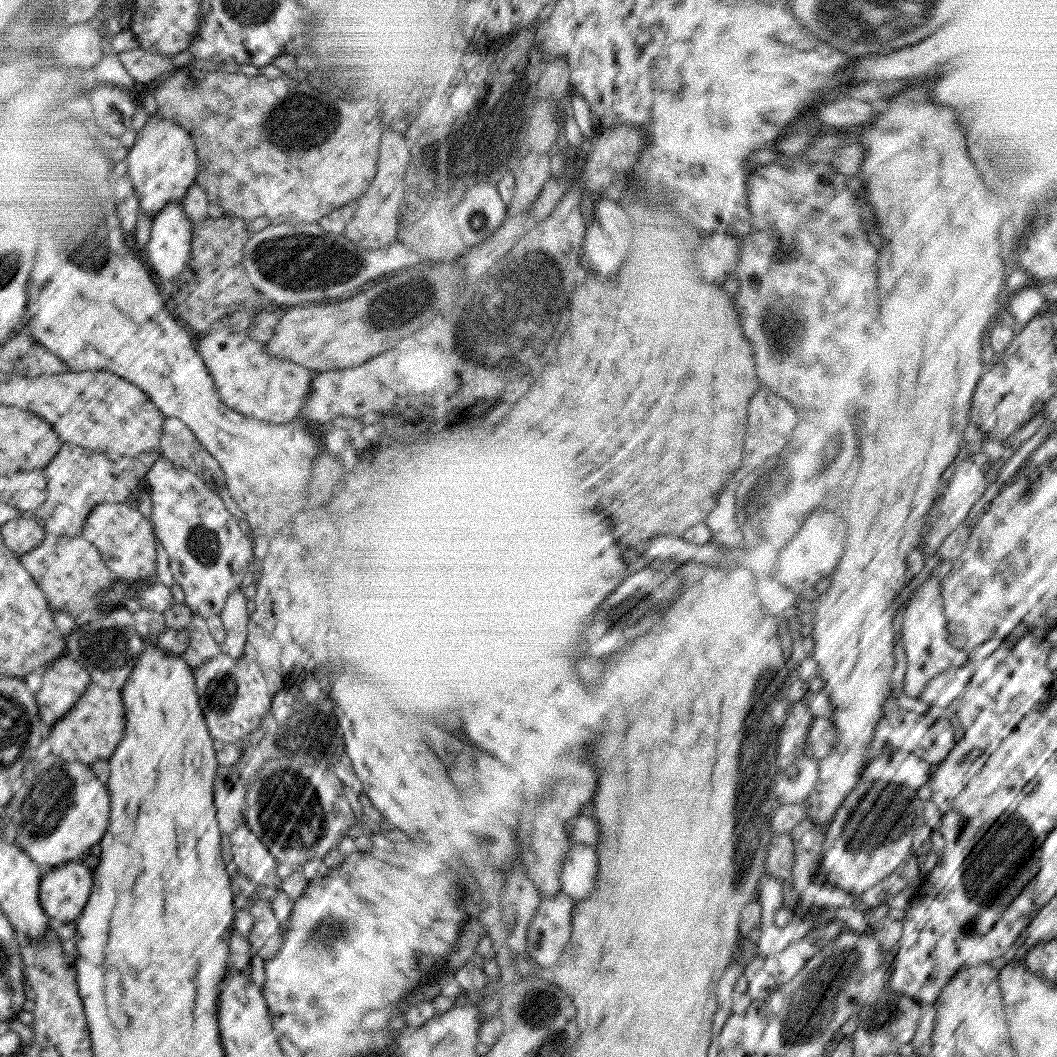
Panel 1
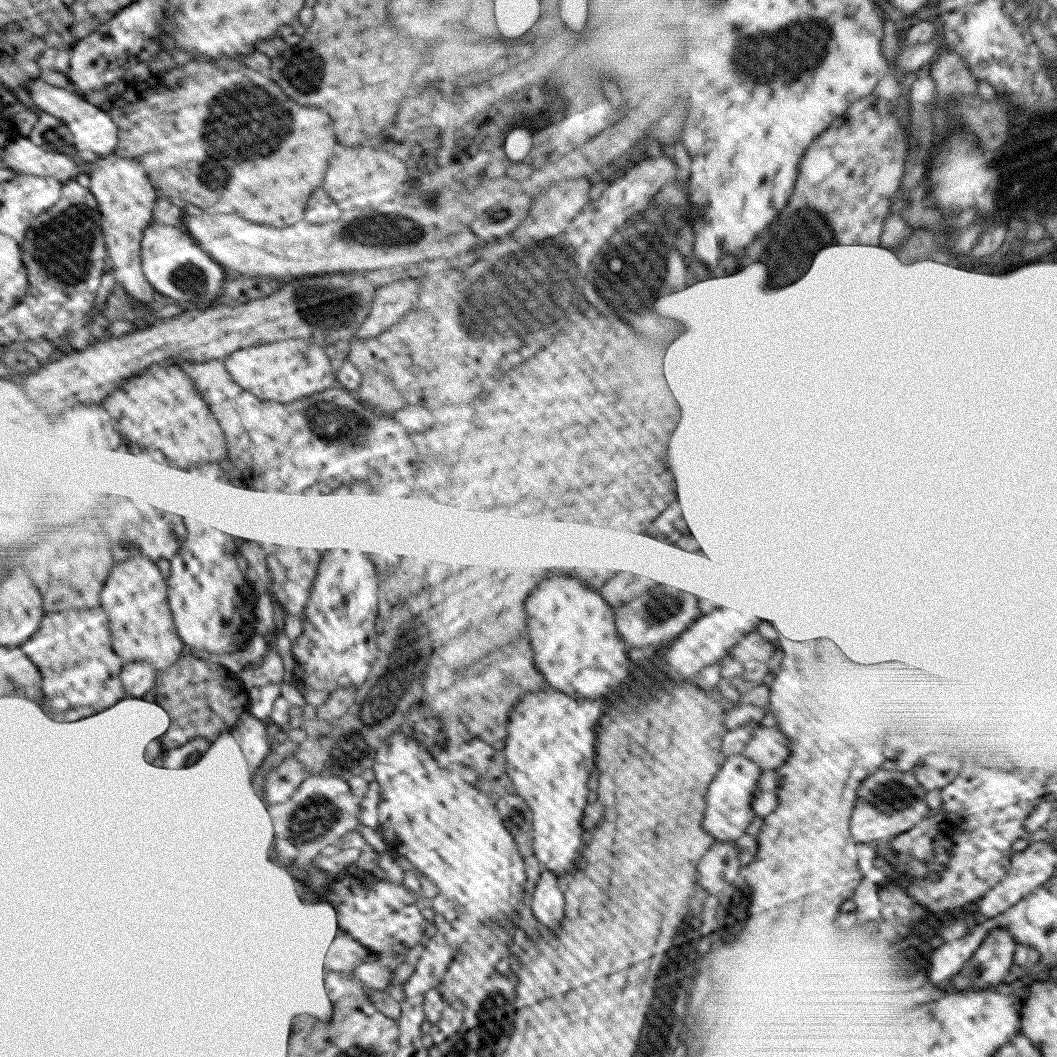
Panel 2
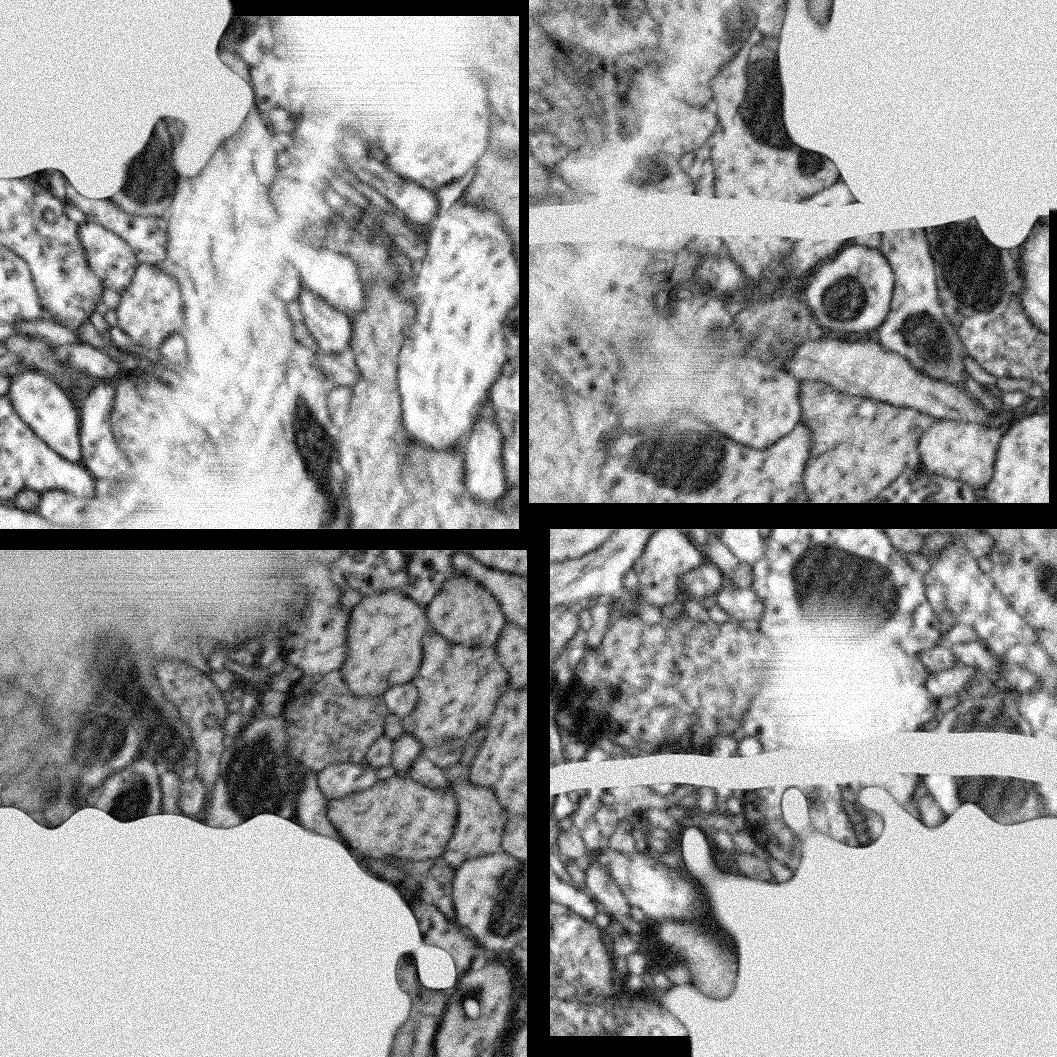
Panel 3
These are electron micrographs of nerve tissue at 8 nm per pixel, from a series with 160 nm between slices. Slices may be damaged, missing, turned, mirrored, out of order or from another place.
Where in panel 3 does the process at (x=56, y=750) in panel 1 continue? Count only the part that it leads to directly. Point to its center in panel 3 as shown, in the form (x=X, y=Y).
(x=399, y=818)

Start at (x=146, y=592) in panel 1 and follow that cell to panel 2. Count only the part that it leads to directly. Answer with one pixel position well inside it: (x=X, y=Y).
(x=137, y=679)

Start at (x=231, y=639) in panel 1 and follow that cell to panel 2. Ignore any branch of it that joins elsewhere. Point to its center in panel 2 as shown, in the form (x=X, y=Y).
(x=246, y=745)

